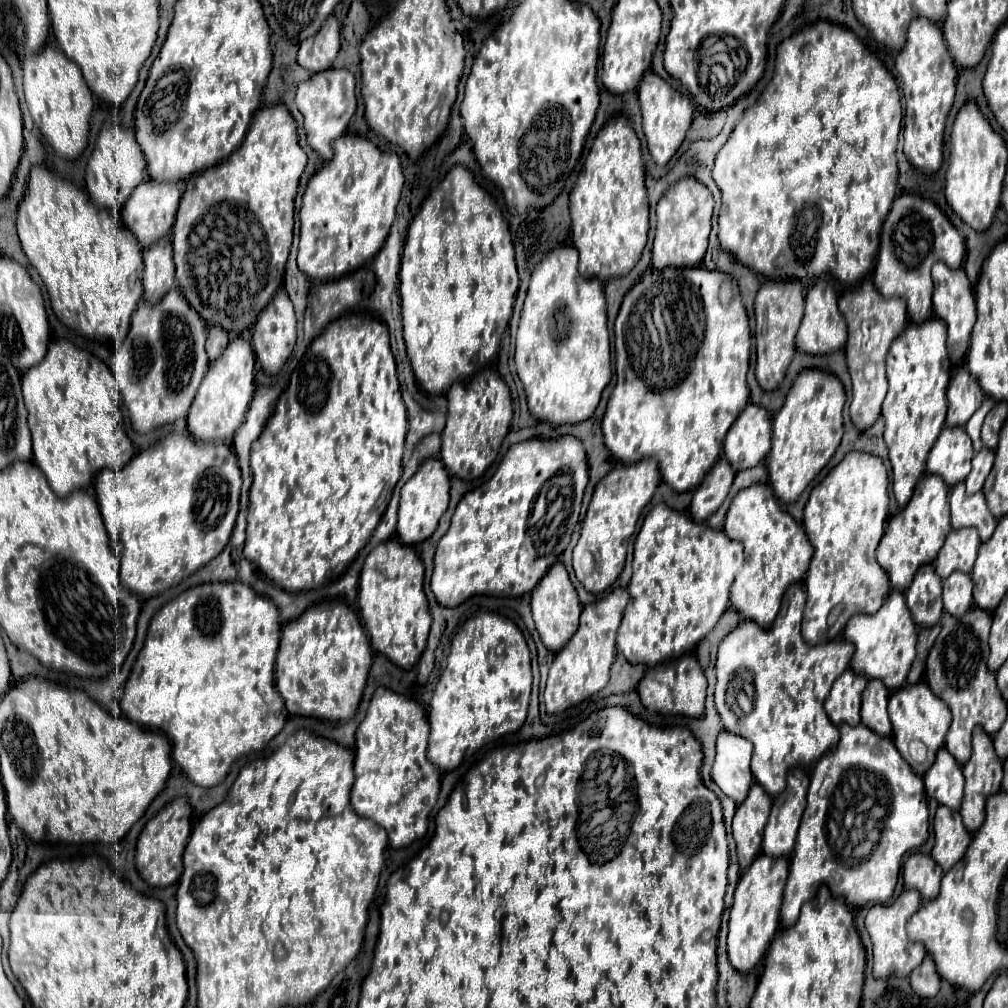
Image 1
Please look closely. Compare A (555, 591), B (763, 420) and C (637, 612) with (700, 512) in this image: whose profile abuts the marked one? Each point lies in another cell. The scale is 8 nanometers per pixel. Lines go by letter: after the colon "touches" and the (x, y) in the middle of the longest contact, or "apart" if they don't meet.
A: apart
B: touches (728, 462)
C: touches (694, 520)

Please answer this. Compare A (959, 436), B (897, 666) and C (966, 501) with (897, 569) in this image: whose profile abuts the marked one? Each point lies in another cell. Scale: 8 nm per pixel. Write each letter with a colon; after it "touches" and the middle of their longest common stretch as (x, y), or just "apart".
A: touches (939, 477)
B: touches (897, 589)
C: touches (949, 509)

